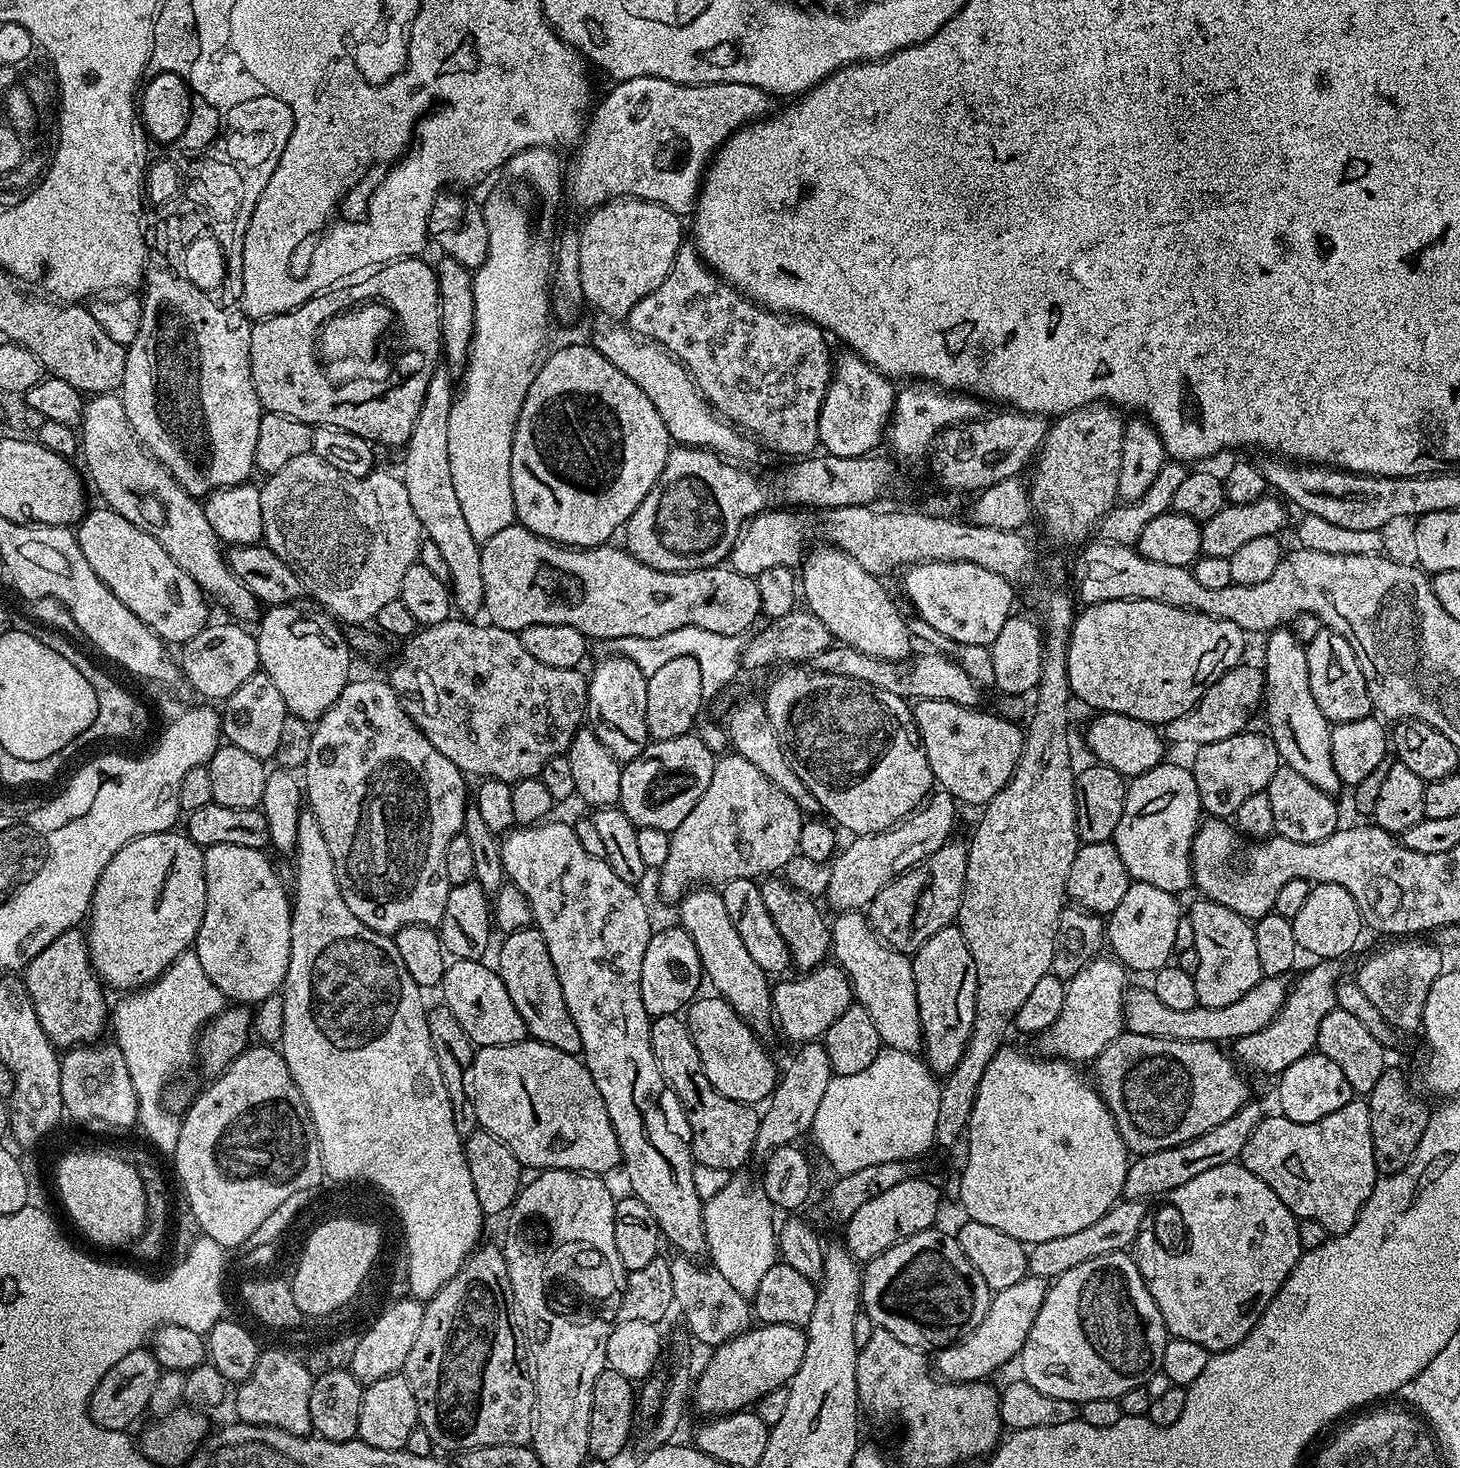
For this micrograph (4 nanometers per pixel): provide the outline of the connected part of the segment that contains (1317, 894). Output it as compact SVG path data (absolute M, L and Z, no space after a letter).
M1313 884L1310 898L1298 914L1292 919L1294 938L1297 949L1301 953L1309 952L1320 960L1339 961L1360 940L1360 928L1365 927L1364 919L1360 916L1360 907L1354 898L1350 898L1350 890L1337 884Z

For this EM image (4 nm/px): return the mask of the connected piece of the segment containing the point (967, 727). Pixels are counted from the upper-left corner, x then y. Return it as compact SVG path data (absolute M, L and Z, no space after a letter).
M916 700L914 704L916 733L926 750L932 779L961 805L989 804L1010 782L1024 749L1021 729L992 712L980 711L945 700Z

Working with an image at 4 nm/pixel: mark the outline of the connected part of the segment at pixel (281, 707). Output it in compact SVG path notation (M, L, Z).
M263 670L256 672L230 698L223 701L220 727L225 741L238 750L246 750L246 754L254 754L254 758L265 762L271 761L278 750L278 742L282 738L282 726L290 715L286 702L282 702L282 693L278 686L270 682Z

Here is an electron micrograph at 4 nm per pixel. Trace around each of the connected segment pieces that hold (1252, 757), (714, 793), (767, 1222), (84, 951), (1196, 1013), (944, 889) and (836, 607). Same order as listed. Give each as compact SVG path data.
M1245 730L1220 742L1211 742L1210 745L1195 749L1196 757L1190 763L1190 771L1198 786L1201 809L1209 817L1235 817L1238 806L1242 806L1246 798L1265 791L1270 778L1274 778L1276 771L1282 767L1271 735L1261 732Z
M727 755L717 759L714 778L710 778L706 794L702 794L694 810L682 818L682 826L670 834L670 850L658 876L661 894L673 902L683 900L705 882L723 886L732 880L756 880L779 873L800 851L798 838L805 817L794 798L782 794L782 790L778 790L758 766L746 762L746 758Z
M744 1174L733 1175L718 1194L704 1201L704 1233L711 1267L717 1268L738 1294L752 1298L766 1270L778 1263L778 1220L772 1217L774 1209L763 1187L752 1188L740 1175Z
M79 927L58 934L58 938L54 938L54 942L42 950L42 954L35 956L23 968L22 979L30 994L30 1002L34 1002L38 1022L42 1022L46 1038L57 1049L67 1050L77 1047L83 1040L92 1042L103 1037L100 1035L104 1028L106 1032L110 1020L110 1004L108 1008L104 1001L105 989L88 954L88 937Z
M1264 976L1251 990L1232 1002L1230 1006L1217 1008L1201 1008L1194 1010L1169 1010L1158 994L1152 992L1151 987L1133 987L1124 997L1124 1022L1127 1031L1139 1036L1153 1036L1154 1038L1170 1038L1171 1040L1185 1040L1186 1042L1210 1042L1220 1044L1229 1040L1241 1040L1246 1034L1254 1034L1262 1030L1276 1017L1278 1010L1284 1005L1288 997L1290 984L1282 976Z
M949 842L921 860L916 867L909 868L897 880L891 880L866 909L872 931L899 952L917 952L930 934L938 934L938 930L949 927L955 921L964 893L967 862L967 843Z
M813 547L802 561L802 596L803 599L804 596L808 599L807 611L813 612L831 630L833 637L841 645L862 650L862 654L870 654L879 660L907 661L908 651L912 648L912 636L908 633L908 624L904 621L903 614L896 609L891 594L880 585L883 584L881 577L872 576L866 570L862 570L862 566L858 566L858 562L854 562L854 558L850 558L850 554L846 554L840 548L819 547Z

